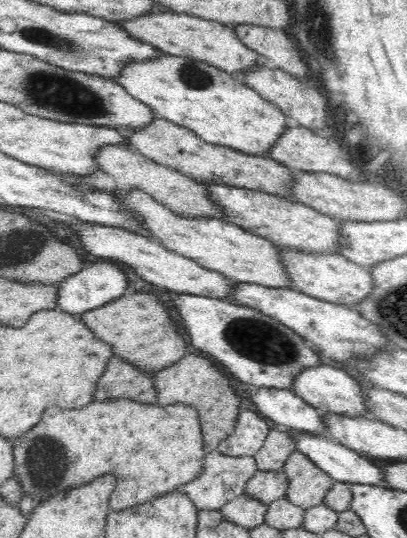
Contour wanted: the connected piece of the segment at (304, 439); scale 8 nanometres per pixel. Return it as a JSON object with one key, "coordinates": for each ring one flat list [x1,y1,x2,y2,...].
{"coordinates":[[294,428,286,429,287,434,295,440,295,450,305,454,315,465,329,474,337,482,362,483,363,485,384,486,385,471,370,461,369,457,359,455,356,451,331,440,327,435,311,435]]}

